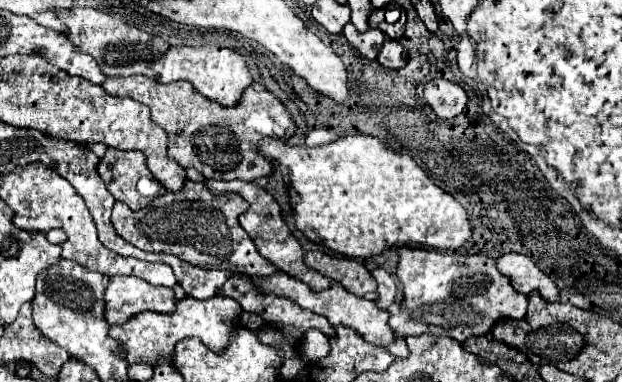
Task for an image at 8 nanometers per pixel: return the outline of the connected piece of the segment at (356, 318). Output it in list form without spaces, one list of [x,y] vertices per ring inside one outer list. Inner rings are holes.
[[[280,272],[278,276],[268,276],[268,278],[252,278],[252,282],[254,282],[260,290],[264,290],[266,294],[284,296],[284,298],[296,302],[298,306],[302,306],[302,308],[306,308],[306,310],[312,310],[312,312],[316,312],[316,314],[326,316],[332,326],[344,324],[344,326],[356,330],[366,342],[376,344],[376,346],[382,346],[384,350],[388,350],[388,352],[390,352],[392,356],[396,356],[396,358],[406,358],[406,356],[410,354],[410,350],[408,350],[404,338],[398,336],[398,334],[390,328],[390,324],[388,324],[390,314],[384,312],[384,310],[380,310],[380,308],[376,306],[376,302],[366,300],[366,298],[360,298],[360,296],[348,292],[348,290],[346,290],[342,284],[338,284],[338,282],[332,284],[330,290],[322,290],[322,292],[314,292],[308,284],[304,284],[304,282],[300,282],[300,280],[292,278],[292,276],[288,276],[288,274],[284,274],[284,272]]]

